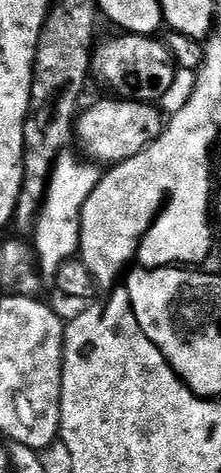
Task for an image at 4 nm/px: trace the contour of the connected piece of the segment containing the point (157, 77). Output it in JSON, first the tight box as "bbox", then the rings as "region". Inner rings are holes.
{"bbox":[92,33,179,103],"region":[[[122,33],[117,37],[121,38],[113,38],[102,46],[100,43],[94,49],[92,77],[98,78],[113,93],[110,95],[118,99],[127,102],[160,103],[161,94],[167,93],[172,88],[173,81],[179,77],[172,52],[157,36]]]}

